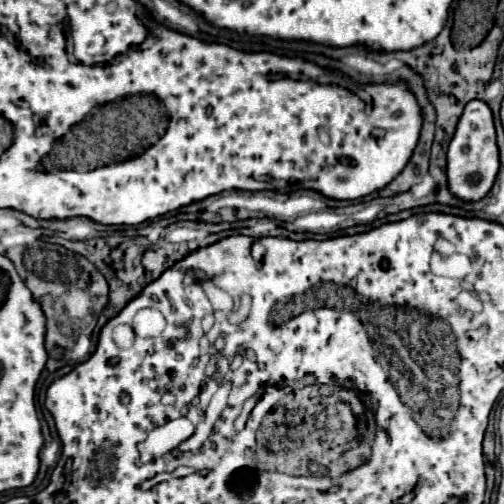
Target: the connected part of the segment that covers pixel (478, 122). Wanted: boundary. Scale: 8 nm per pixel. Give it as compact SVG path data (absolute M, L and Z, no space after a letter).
M470 100L464 106L464 112L458 120L454 138L448 146L448 186L450 192L462 200L480 200L488 194L494 184L496 172L500 168L498 146L496 146L496 128L492 110L482 100Z

